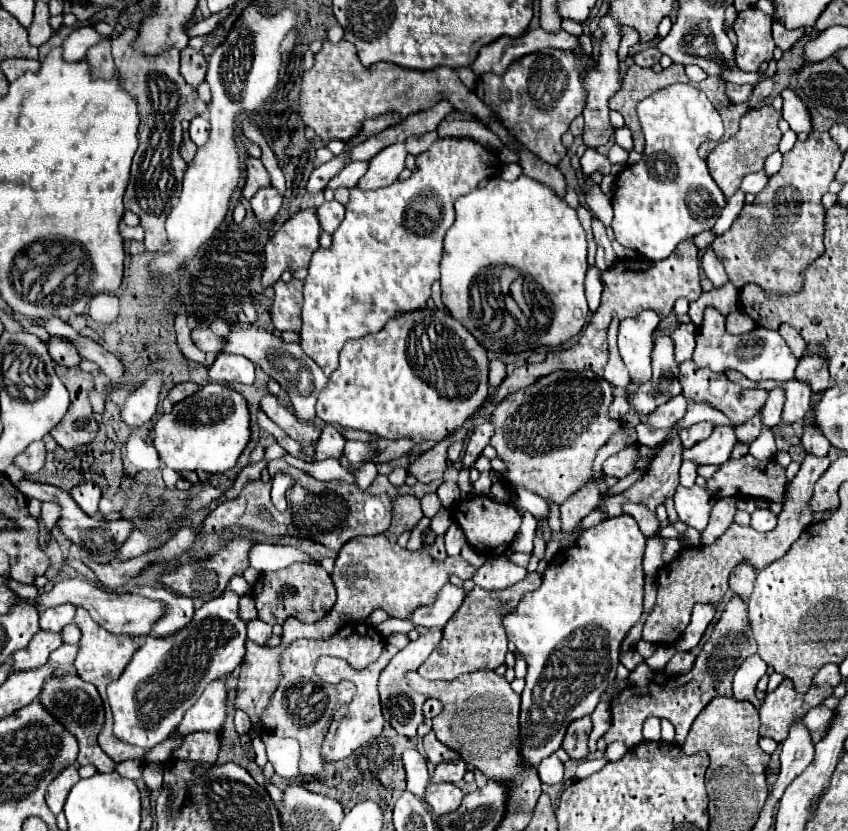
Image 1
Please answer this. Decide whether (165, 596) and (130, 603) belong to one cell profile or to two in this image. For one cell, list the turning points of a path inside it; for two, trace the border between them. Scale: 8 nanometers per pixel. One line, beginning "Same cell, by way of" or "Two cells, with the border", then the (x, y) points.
Two cells, with the border (131, 592), (164, 602), (166, 610), (162, 617)

